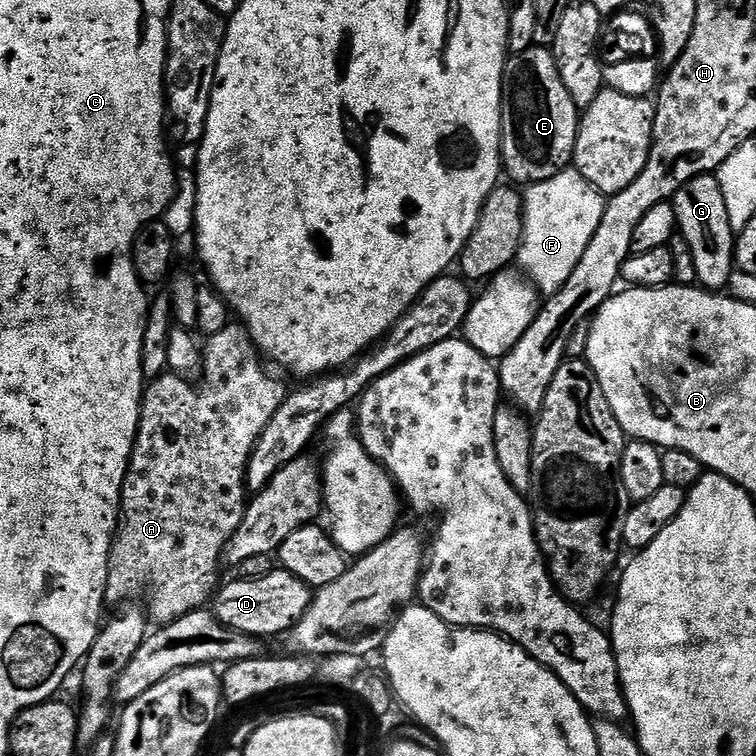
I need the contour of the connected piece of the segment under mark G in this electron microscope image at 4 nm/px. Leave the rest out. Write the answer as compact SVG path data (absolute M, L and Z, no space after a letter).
M715 175L696 176L690 182L683 184L674 197L676 209L676 227L683 236L686 246L690 246L690 254L694 254L694 274L696 284L705 290L727 289L736 262L736 237L734 225L730 222L730 214L726 214L726 198L722 198L722 186Z

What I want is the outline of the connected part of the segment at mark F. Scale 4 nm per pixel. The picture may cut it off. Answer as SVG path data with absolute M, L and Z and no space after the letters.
M574 166L563 168L554 178L546 178L523 189L524 229L520 248L516 251L515 263L529 284L545 297L553 296L566 278L574 274L574 266L582 262L598 222L602 222L606 198Z

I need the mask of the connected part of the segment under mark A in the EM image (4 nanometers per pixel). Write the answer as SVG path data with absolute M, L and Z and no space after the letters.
M239 322L228 323L218 333L207 337L206 343L202 348L202 375L198 382L186 380L183 376L165 374L158 377L157 380L151 381L144 389L144 397L140 403L140 425L136 431L134 450L128 463L128 473L124 479L122 494L120 495L120 519L116 535L112 538L112 549L108 555L108 581L104 591L105 601L109 605L120 603L123 605L125 602L135 601L132 599L144 592L145 598L148 599L148 604L146 603L147 615L150 617L151 623L156 626L169 624L186 614L203 609L213 599L218 588L216 579L220 576L220 564L222 565L224 549L227 548L234 530L238 530L238 526L244 517L246 507L244 479L250 462L250 454L255 450L262 430L266 430L266 422L270 422L270 418L274 418L278 406L282 406L282 402L288 397L290 391L289 385L284 385L283 378L285 379L285 377L279 371L269 367L262 359L260 351L256 349L256 344L250 338L248 331L244 329L243 324Z

